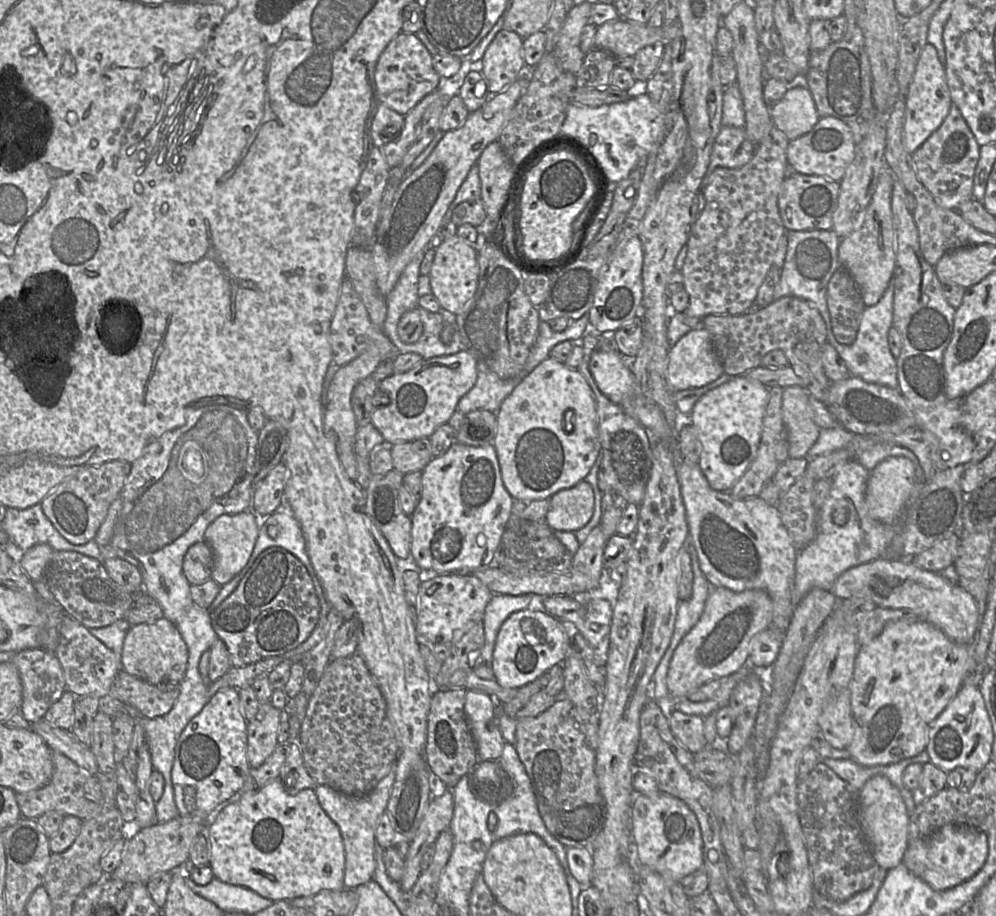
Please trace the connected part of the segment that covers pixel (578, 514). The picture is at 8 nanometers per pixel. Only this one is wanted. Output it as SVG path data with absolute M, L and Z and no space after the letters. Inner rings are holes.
M586 480L558 491L548 500L545 522L552 530L575 532L584 527L594 513L594 490Z

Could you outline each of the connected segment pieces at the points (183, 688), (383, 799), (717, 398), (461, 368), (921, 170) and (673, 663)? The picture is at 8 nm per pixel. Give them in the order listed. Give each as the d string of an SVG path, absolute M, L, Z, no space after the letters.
M234 406L196 409L193 414L189 414L184 425L164 433L151 442L142 455L131 463L130 473L120 493L122 508L115 523L113 536L107 546L101 547L103 560L118 557L139 569L143 582L142 592L159 603L163 617L176 626L188 649L187 669L180 682L180 694L173 708L167 714L153 719L135 717L145 731L153 768L164 777L164 791L155 805L156 819L159 823L166 823L179 815L171 778L175 747L184 728L201 712L212 697L208 692L210 682L204 681L198 665L202 653L209 650L219 639L212 627L209 611L192 600L191 584L182 570L183 559L190 546L205 541L205 530L217 517L251 511L257 441L258 433L250 426L246 410Z
M396 763L377 786L363 796L350 796L326 785L317 785L314 789L321 807L335 822L342 835L345 851L344 889L356 889L373 880L376 869L375 832L380 817L386 812L395 781L395 766Z
M740 375L709 390L695 403L689 422L702 445L698 465L714 490L729 492L755 461L769 398L769 389Z
M468 351L422 359L405 373L393 373L379 383L389 402L377 406L371 414L373 426L381 433L388 446L399 442L429 438L441 425L447 424L459 400L477 380L477 359Z
M952 103L940 127L911 156L919 180L939 206L957 211L962 204L973 198L980 145L955 104Z
M712 587L701 618L683 637L671 657L666 676L670 697L680 700L701 685L747 666L749 643L756 634L769 628L772 615L773 604L765 591L734 592L724 587Z

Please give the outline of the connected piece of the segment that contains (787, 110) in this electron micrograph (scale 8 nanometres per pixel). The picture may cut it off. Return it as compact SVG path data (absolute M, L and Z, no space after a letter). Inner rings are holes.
M791 86L784 96L770 106L773 124L783 131L789 140L808 133L818 122L814 99L806 86Z

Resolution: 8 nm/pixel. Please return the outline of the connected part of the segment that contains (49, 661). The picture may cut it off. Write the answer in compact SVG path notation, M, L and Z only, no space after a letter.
M35 648L17 652L13 656L11 663L16 666L22 684L20 712L32 725L44 718L48 709L61 698L66 690L60 662L54 653Z

